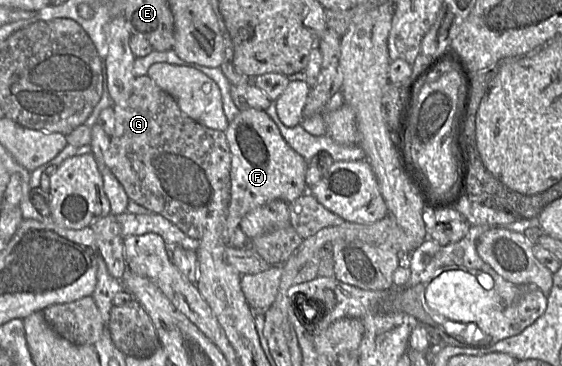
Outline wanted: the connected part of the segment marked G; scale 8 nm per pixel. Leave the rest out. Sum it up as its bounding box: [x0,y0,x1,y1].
[104,75,231,242]

